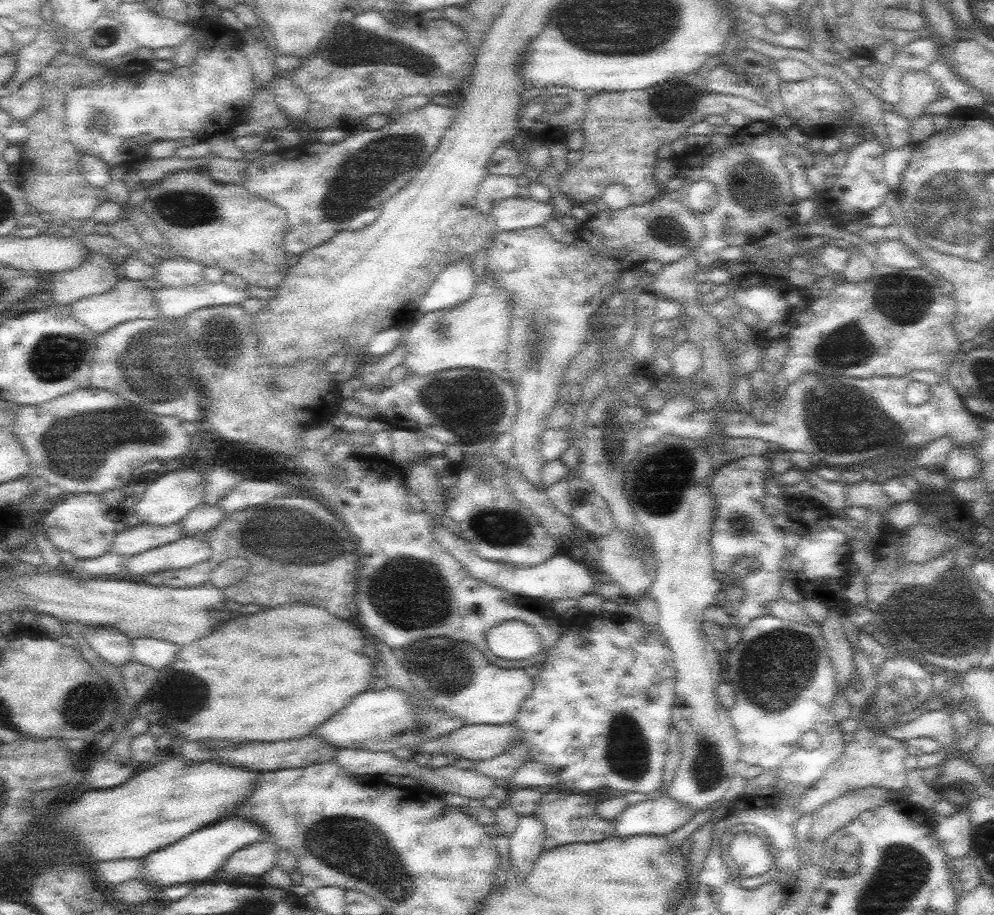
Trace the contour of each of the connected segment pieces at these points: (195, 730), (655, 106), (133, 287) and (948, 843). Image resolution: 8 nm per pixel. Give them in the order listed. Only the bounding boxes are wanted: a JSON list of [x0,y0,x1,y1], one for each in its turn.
[[148,602,375,745],[559,72,774,206],[71,276,161,336],[935,806,973,862]]

